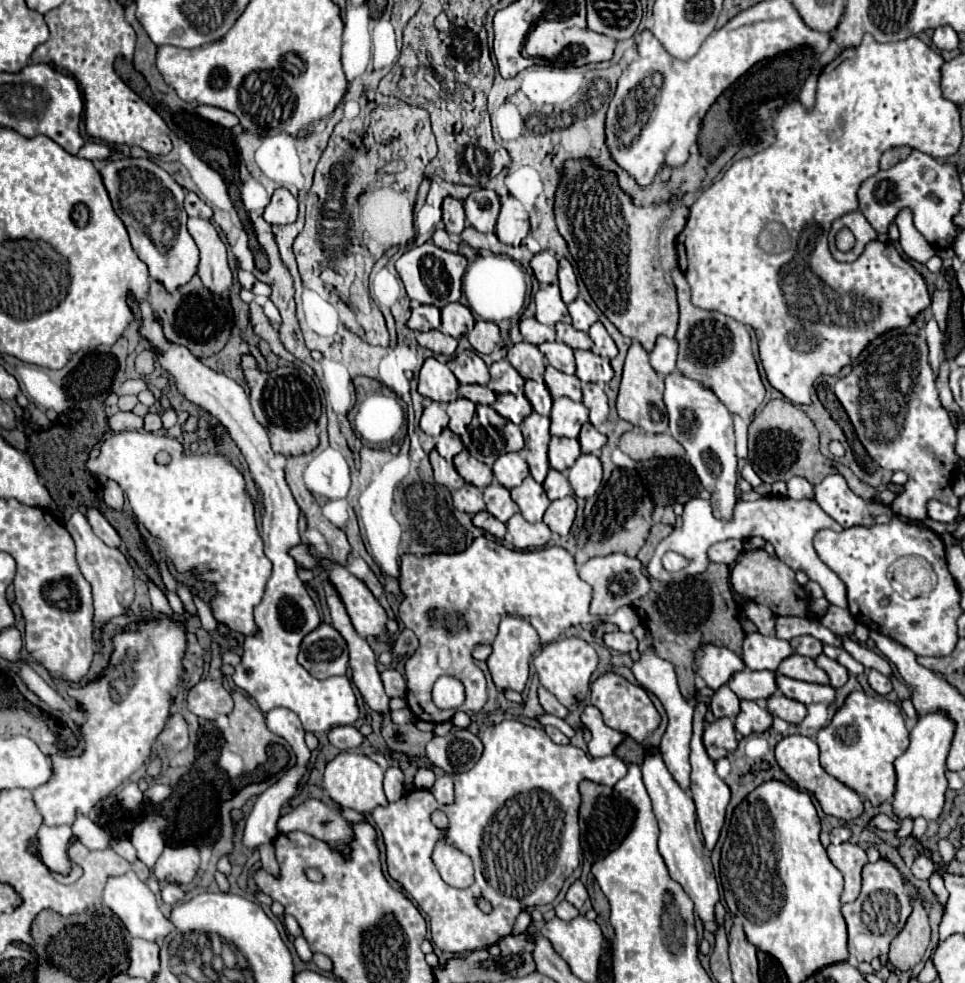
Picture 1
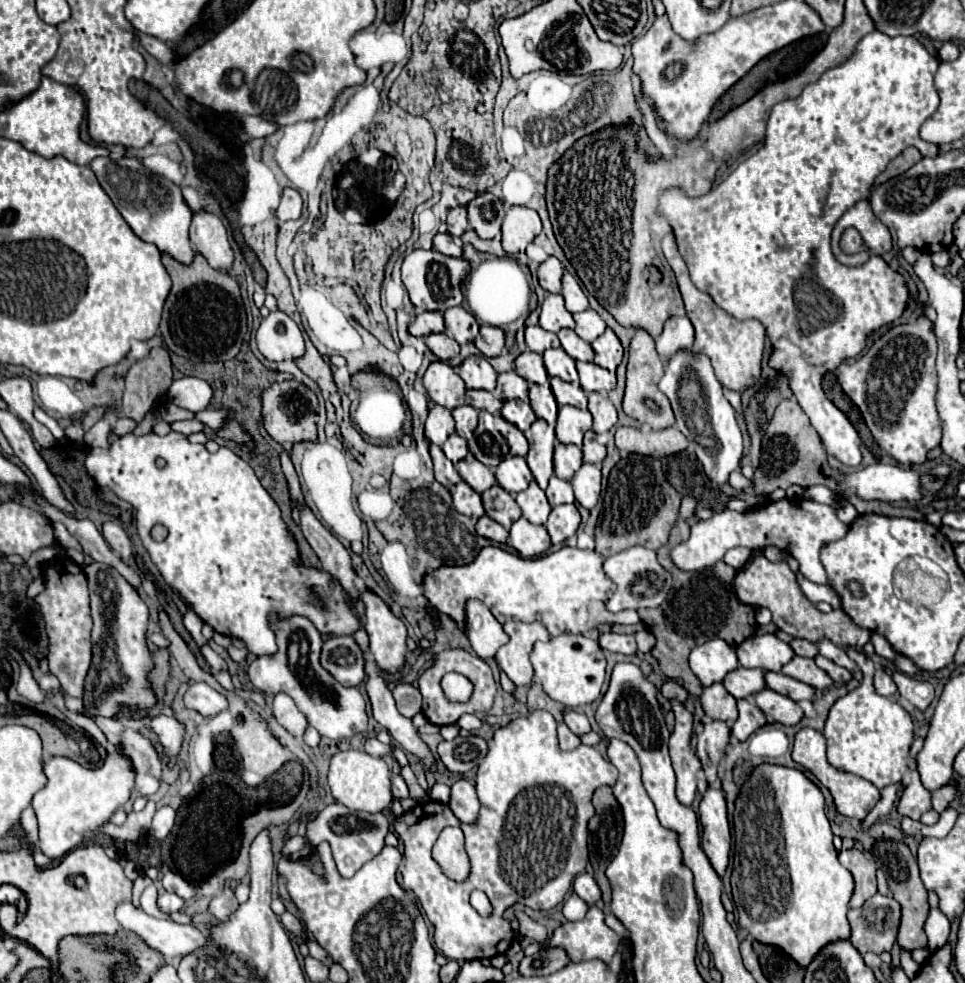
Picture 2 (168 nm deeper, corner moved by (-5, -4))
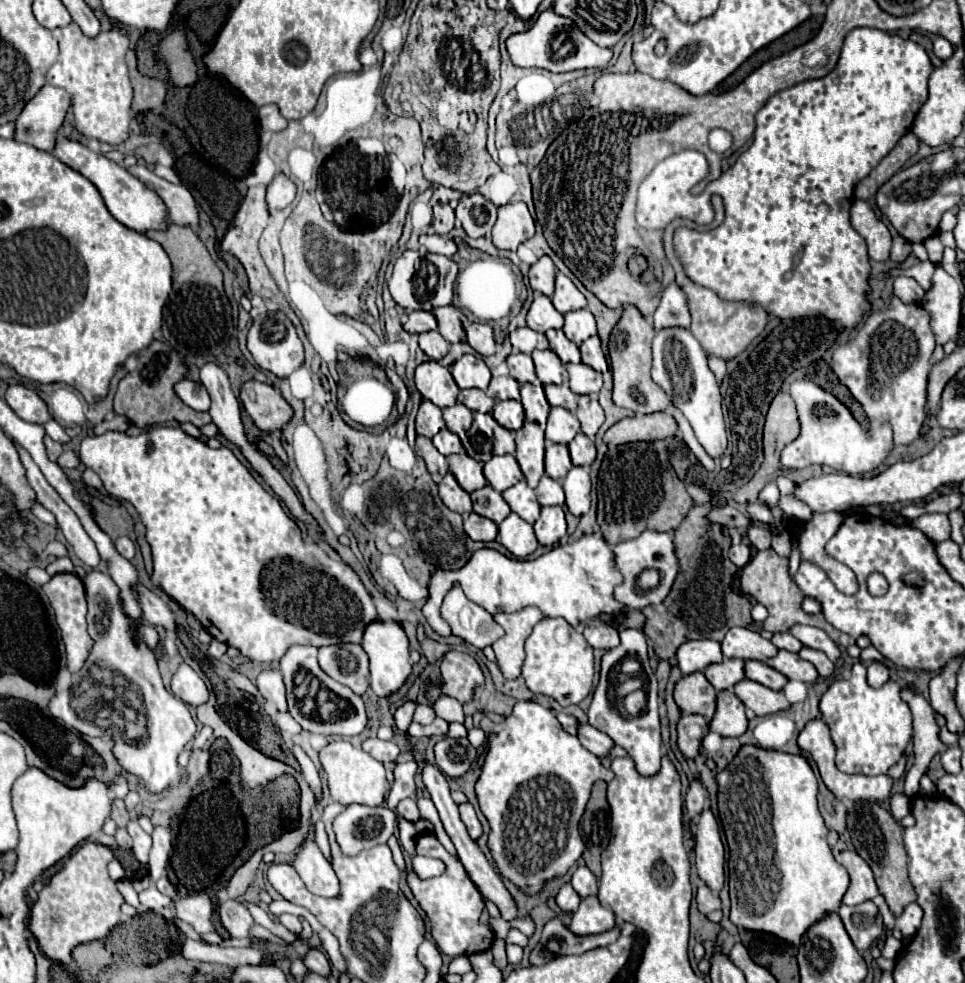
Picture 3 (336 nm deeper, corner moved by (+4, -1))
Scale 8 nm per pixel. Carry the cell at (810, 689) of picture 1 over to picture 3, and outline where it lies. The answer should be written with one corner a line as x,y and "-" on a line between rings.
747,660
745,662
745,678
755,680
771,690
781,690
787,682
787,678
781,672
775,672
771,666
759,660

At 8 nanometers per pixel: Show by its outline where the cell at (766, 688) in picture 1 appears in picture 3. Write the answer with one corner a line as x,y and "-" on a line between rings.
725,658
721,664
709,664
703,670
703,674
715,690
731,690
737,682
741,682
745,678
743,660

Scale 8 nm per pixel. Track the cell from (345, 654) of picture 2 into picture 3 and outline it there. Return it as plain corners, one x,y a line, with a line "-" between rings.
335,644
319,648
319,666
333,680
363,696
369,688
369,656
357,644

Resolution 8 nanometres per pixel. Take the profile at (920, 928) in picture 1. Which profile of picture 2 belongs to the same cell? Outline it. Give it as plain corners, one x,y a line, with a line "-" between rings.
888,841
878,843
872,849
872,855
874,855
874,861
880,865
880,869
886,873
894,899
902,905
902,921
900,921
900,931
898,931
900,949
906,949
910,953
914,949
928,949
928,937
924,931
924,923
928,919
930,905
928,905
928,893
918,877
916,859
912,857
910,849
904,843
888,843

